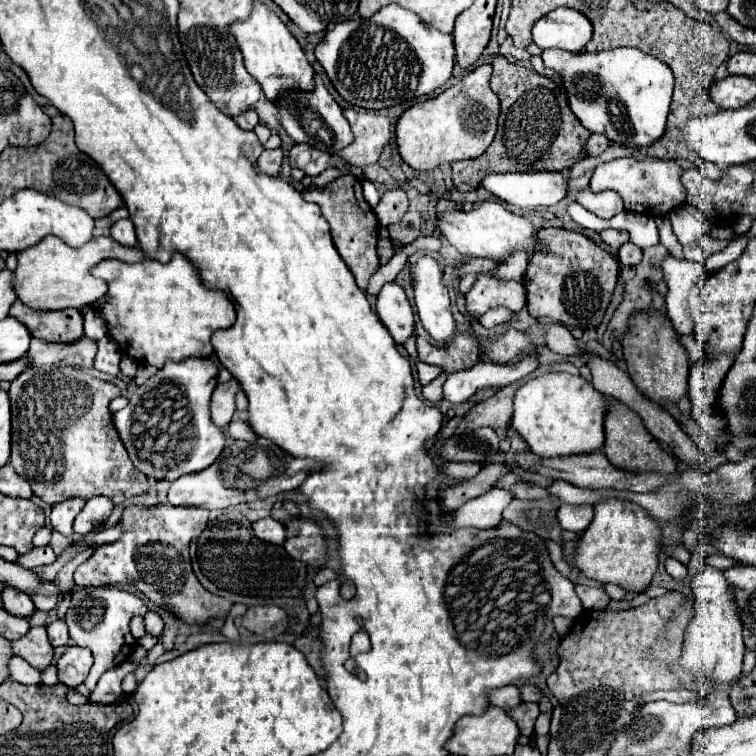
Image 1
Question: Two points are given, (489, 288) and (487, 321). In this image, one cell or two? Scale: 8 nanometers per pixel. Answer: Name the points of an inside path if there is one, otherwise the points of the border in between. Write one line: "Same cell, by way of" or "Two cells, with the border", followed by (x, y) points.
Two cells, with the border (479, 321), (486, 312), (494, 308), (504, 307), (511, 310), (511, 313), (517, 313)

